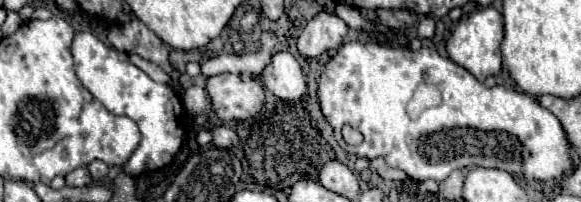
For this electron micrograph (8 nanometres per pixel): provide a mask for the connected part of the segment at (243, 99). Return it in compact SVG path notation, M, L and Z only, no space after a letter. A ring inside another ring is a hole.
M223 73L207 80L213 110L223 122L255 116L265 102L265 90L259 81L244 82L236 74Z

